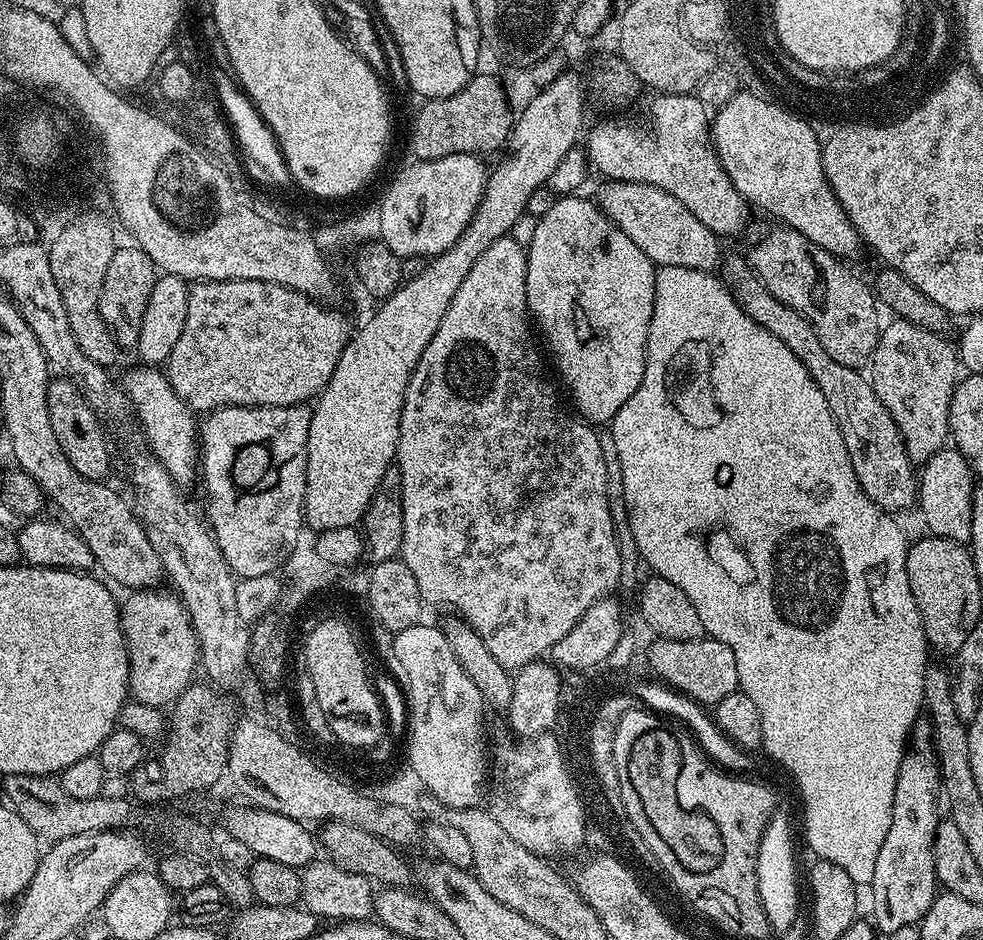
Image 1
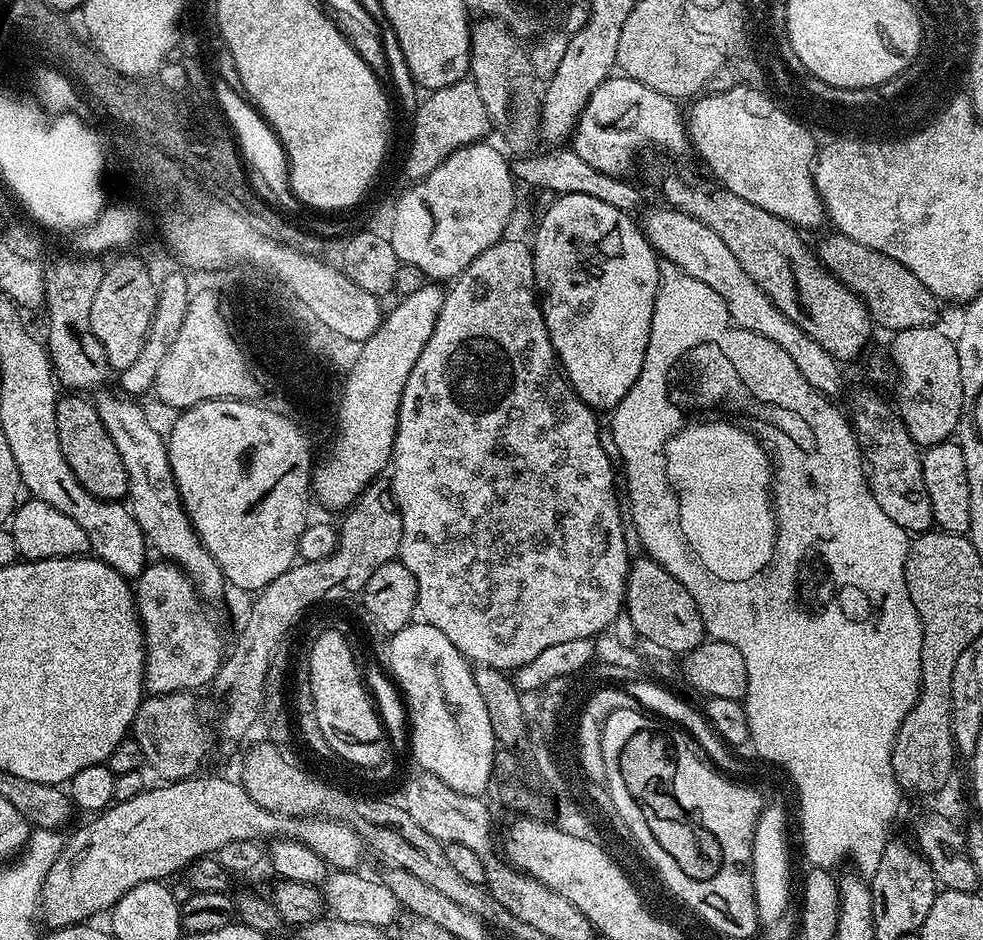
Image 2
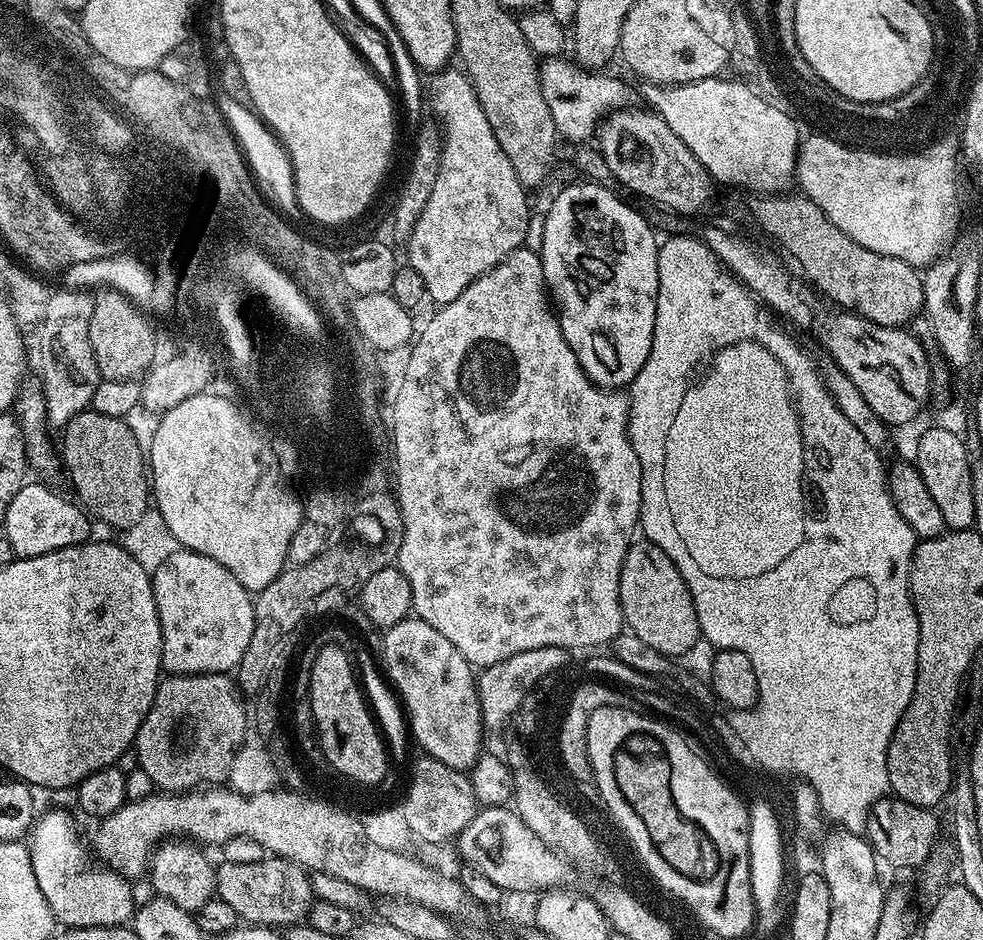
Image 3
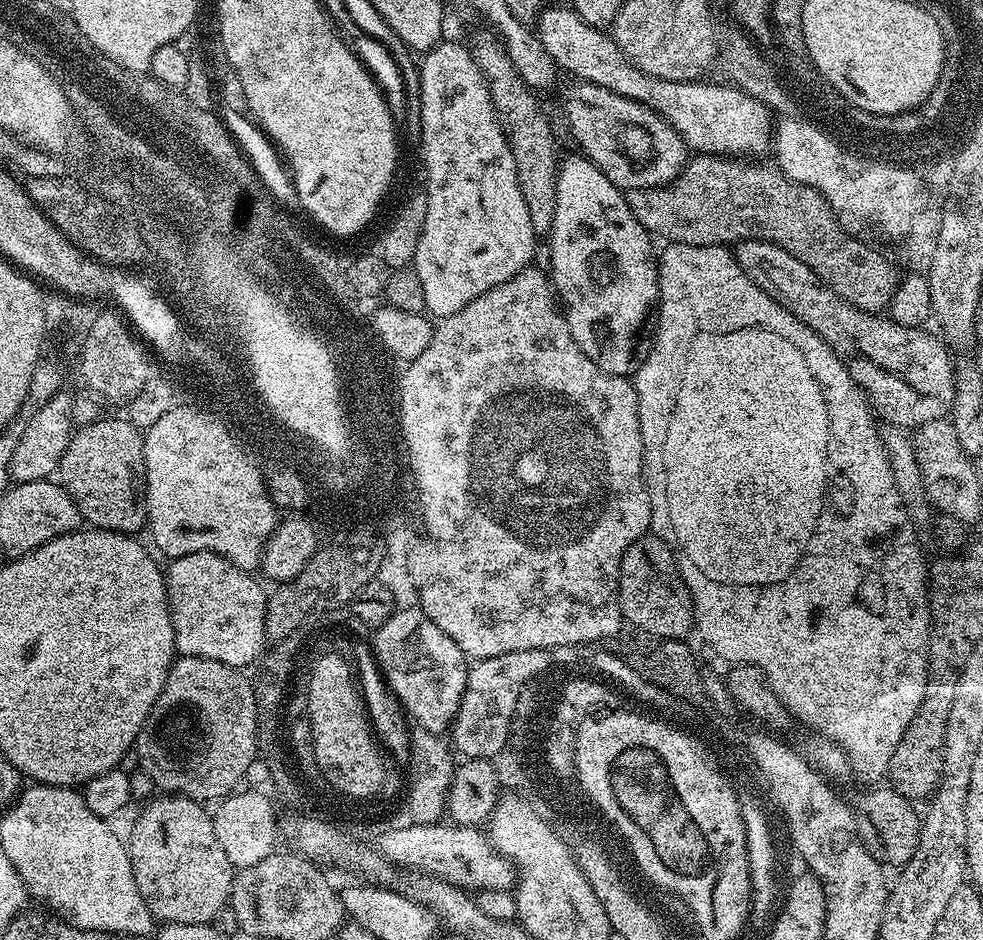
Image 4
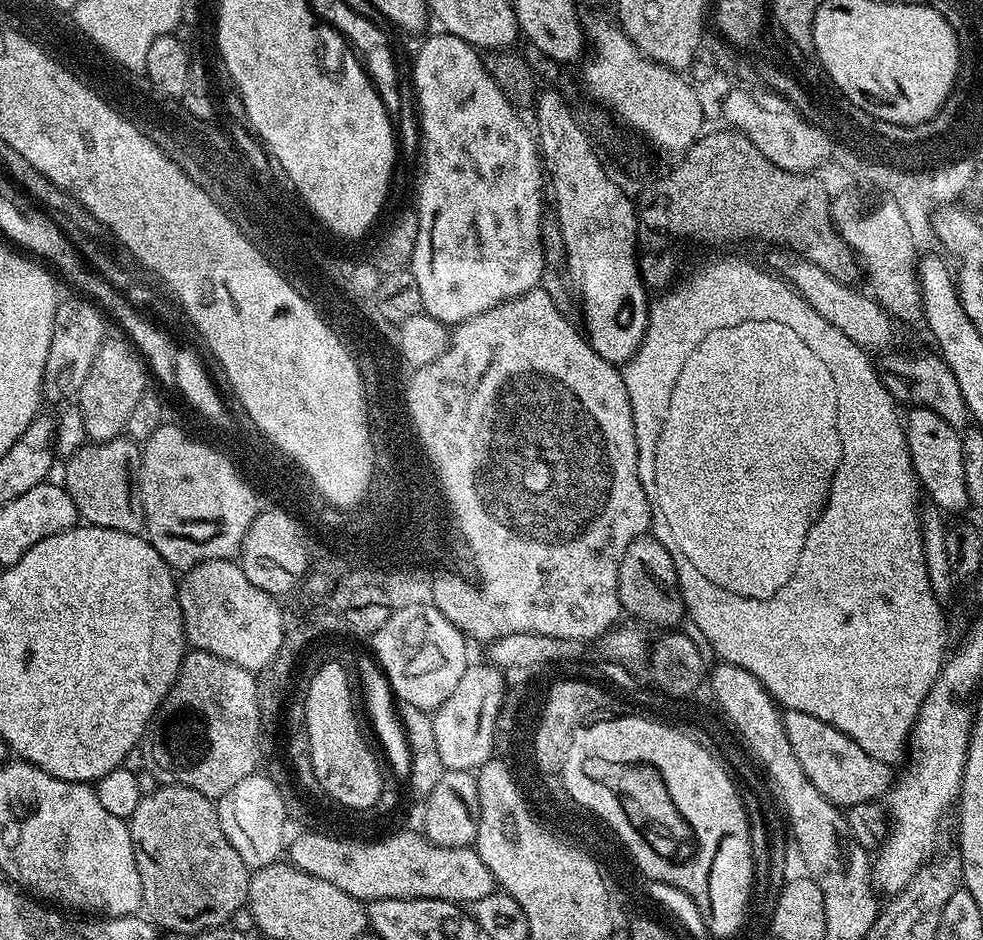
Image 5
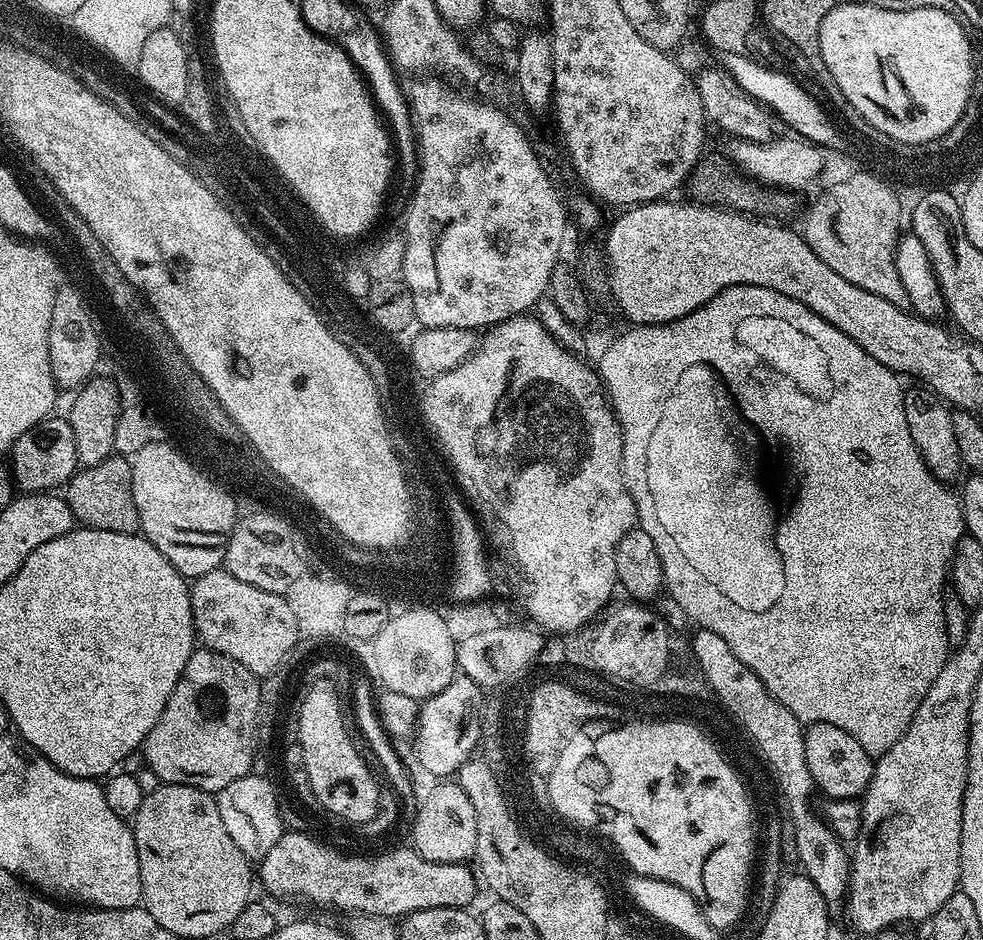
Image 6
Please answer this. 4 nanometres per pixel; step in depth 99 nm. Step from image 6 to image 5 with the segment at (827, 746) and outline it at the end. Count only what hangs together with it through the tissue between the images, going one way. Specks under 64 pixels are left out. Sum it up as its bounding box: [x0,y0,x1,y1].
[782,708,894,810]

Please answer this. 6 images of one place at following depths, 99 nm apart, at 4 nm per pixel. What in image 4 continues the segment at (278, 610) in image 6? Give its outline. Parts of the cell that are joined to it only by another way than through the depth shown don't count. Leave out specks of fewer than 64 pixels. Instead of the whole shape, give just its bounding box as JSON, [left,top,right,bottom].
[164,552,269,668]

